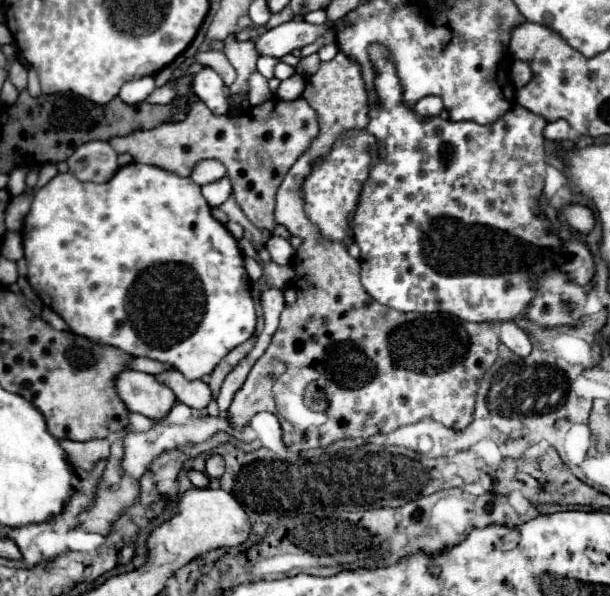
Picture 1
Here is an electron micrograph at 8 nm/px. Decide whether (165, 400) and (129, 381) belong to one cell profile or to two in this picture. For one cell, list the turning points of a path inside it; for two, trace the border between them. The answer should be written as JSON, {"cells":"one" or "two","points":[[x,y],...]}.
{"cells":"one","points":[[150,388]]}

